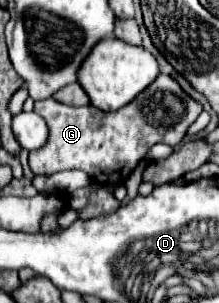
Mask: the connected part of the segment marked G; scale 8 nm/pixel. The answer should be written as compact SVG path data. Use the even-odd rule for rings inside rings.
M159 75L129 105L117 111L105 113L93 105L71 107L55 101L53 97L37 101L35 111L47 121L49 128L47 143L42 148L29 152L28 163L35 175L81 169L91 177L91 181L105 187L115 187L127 181L131 171L153 145L167 143L175 147L181 143L187 127L199 117L203 109L179 87L177 81L173 81L169 75Z

